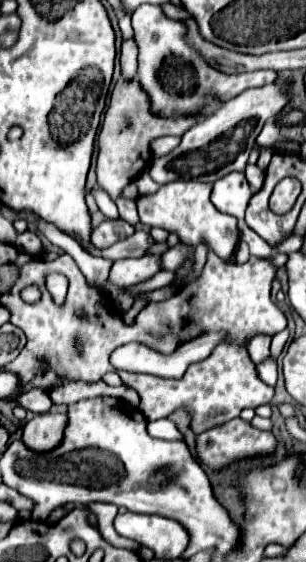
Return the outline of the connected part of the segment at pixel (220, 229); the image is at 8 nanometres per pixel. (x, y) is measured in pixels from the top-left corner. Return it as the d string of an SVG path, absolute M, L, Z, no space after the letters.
M175 180L169 184L163 184L155 194L149 196L139 196L137 198L137 208L139 208L139 218L145 226L159 226L169 232L177 232L181 242L197 246L197 244L207 244L219 258L229 258L233 256L233 250L237 246L233 238L233 226L227 226L227 220L235 220L227 214L221 214L209 200L211 194L211 184L207 182L197 182L197 180Z

